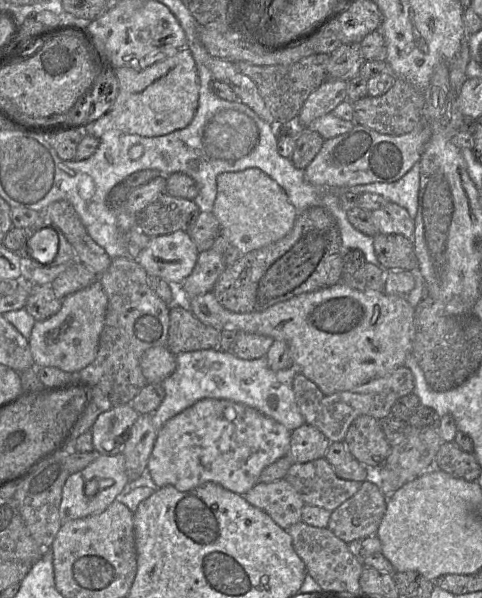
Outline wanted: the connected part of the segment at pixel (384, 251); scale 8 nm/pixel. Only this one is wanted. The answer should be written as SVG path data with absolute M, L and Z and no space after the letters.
M381 234L373 237L376 256L390 270L412 270L417 266L412 240L400 234Z

